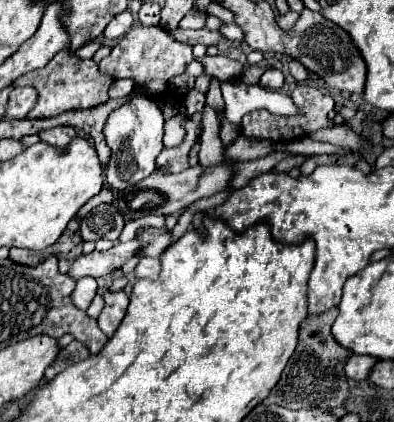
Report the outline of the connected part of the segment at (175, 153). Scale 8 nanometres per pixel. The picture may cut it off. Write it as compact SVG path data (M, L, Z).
M186 120L186 138L180 146L176 148L170 148L170 150L162 150L160 156L156 158L156 164L158 168L170 164L170 172L180 172L182 168L188 166L188 152L194 144L194 138L196 138L196 132L198 132L198 126L192 122L192 120Z

